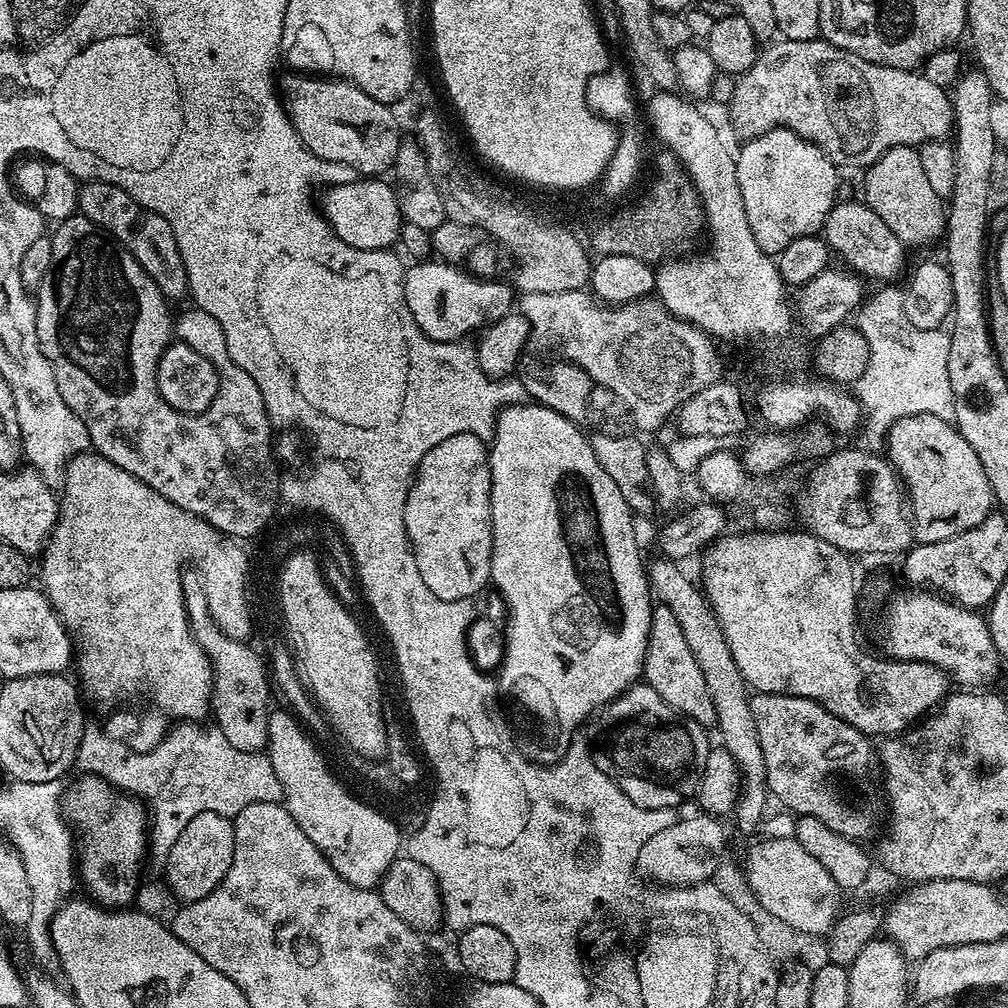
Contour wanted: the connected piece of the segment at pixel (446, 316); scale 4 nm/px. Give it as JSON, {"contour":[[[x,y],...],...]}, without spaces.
{"contour":[[[422,260],[412,265],[404,275],[404,297],[416,325],[431,340],[459,341],[480,327],[497,324],[513,311],[516,292],[511,283],[473,276],[459,265],[441,260]]]}

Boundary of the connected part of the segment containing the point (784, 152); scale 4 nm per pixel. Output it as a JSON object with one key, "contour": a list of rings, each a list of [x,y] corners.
{"contour":[[[771,128],[766,134],[753,136],[735,157],[738,186],[742,190],[742,206],[750,222],[750,230],[763,252],[779,254],[790,242],[803,236],[815,236],[823,229],[830,210],[838,202],[836,175],[838,169],[818,146],[803,140],[789,128]]]}

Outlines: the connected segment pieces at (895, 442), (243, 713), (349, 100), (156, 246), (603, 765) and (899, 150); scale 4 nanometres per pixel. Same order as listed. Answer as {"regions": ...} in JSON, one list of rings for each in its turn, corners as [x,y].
{"regions":[[[[932,414],[914,415],[894,422],[886,433],[886,439],[888,439],[886,459],[903,481],[903,486],[910,497],[912,535],[919,543],[937,544],[946,538],[954,538],[981,524],[993,511],[992,487],[986,478],[986,470],[982,470],[978,454],[974,454],[970,442],[962,438],[955,423],[934,418]]],[[[195,570],[180,573],[184,609],[188,615],[188,627],[192,636],[202,646],[202,650],[211,660],[212,670],[212,702],[211,715],[216,715],[215,727],[222,730],[227,742],[243,753],[263,751],[267,747],[269,736],[270,707],[268,708],[268,682],[270,684],[270,668],[249,645],[241,640],[234,640],[221,632],[210,614],[210,606],[206,602],[206,590],[202,578]]],[[[292,75],[296,76],[285,78],[284,88],[282,84],[282,103],[298,138],[315,156],[352,168],[364,178],[380,178],[395,169],[402,133],[389,105],[370,98],[347,80]]],[[[90,180],[81,187],[78,212],[117,240],[138,261],[142,270],[146,270],[148,277],[155,282],[158,290],[162,290],[169,302],[189,295],[186,270],[178,254],[178,242],[166,218],[144,208],[130,194],[126,194],[126,190],[108,184],[105,180]]],[[[637,682],[631,688],[617,696],[611,703],[595,713],[596,725],[590,735],[592,757],[602,770],[602,774],[609,776],[640,808],[671,808],[679,809],[679,804],[684,800],[684,791],[700,787],[700,774],[706,766],[706,758],[710,751],[708,744],[709,733],[698,722],[688,716],[675,712],[658,690],[654,690],[646,682]]],[[[899,144],[888,148],[882,158],[869,166],[863,173],[864,196],[863,203],[890,226],[890,231],[909,249],[924,248],[946,232],[946,204],[926,179],[922,170],[922,159],[919,151],[909,144]]]]}

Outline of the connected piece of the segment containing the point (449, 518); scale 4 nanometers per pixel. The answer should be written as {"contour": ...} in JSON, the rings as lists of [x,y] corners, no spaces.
{"contour":[[[469,432],[454,434],[446,438],[446,442],[438,442],[438,446],[434,446],[434,450],[430,450],[418,466],[406,498],[404,517],[406,534],[418,562],[422,582],[426,582],[426,586],[430,586],[430,590],[443,600],[479,597],[492,579],[492,466],[489,445]]]}

